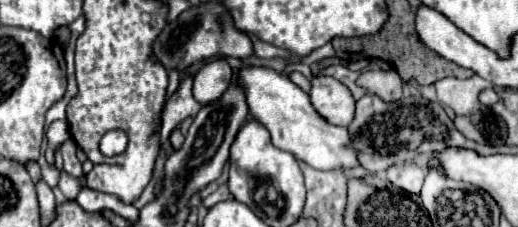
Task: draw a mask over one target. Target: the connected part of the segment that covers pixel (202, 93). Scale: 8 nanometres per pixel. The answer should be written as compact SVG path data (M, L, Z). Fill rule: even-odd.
M216 60L200 68L200 72L194 76L194 98L200 104L212 104L212 100L218 100L232 80L232 70L224 60Z

